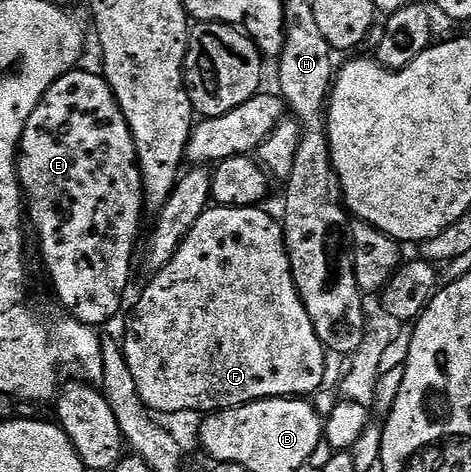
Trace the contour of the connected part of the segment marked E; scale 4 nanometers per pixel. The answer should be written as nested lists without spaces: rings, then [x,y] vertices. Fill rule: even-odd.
[[[76,70],[67,72],[41,98],[37,110],[29,114],[29,122],[25,122],[25,130],[21,134],[19,155],[17,157],[17,171],[19,186],[25,197],[25,212],[35,223],[35,232],[39,235],[39,248],[43,251],[43,264],[51,275],[51,284],[55,287],[55,296],[63,303],[63,308],[72,320],[79,320],[88,324],[90,328],[98,329],[110,322],[123,307],[123,291],[131,280],[131,255],[135,252],[135,239],[139,236],[139,219],[145,216],[145,201],[143,199],[143,179],[140,178],[139,164],[135,160],[135,147],[129,126],[125,122],[125,114],[121,114],[121,106],[113,94],[113,90],[98,71],[83,72]]]

